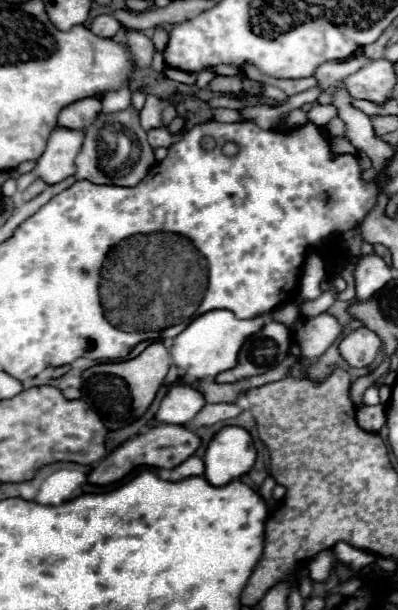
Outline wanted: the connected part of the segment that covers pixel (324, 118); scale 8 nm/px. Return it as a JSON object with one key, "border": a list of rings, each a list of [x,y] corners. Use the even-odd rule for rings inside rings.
{"border":[[[314,104],[312,110],[308,112],[308,120],[316,122],[318,126],[326,126],[336,114],[338,114],[338,110],[334,104]]]}

